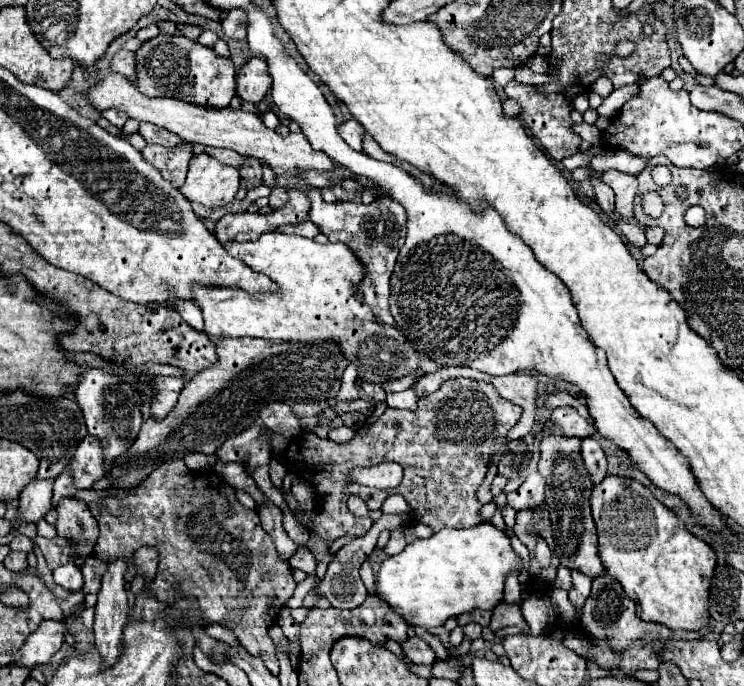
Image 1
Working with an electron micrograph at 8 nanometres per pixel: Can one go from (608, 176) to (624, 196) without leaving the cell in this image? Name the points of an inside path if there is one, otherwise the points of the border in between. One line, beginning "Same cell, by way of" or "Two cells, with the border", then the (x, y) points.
Same cell, by way of (619, 184)

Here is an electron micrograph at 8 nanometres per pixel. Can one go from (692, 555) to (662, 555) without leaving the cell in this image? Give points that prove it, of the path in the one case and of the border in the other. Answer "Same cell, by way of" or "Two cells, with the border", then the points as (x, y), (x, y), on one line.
Same cell, by way of (677, 557)

